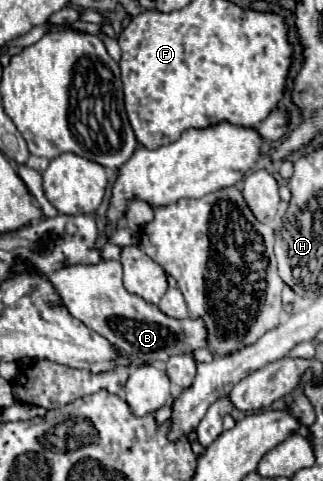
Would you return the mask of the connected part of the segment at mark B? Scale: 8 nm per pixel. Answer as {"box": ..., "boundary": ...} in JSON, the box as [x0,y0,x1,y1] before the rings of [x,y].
{"box":[50,261,206,363],"boundary":[[[100,261],[96,265],[68,265],[50,275],[56,293],[68,307],[68,311],[80,319],[86,327],[108,339],[118,349],[148,363],[166,363],[172,355],[192,355],[196,349],[206,347],[206,325],[204,321],[186,317],[174,319],[162,313],[156,305],[142,297],[128,293],[122,285],[120,261]]]}

